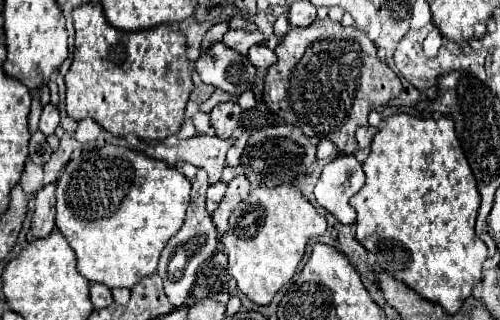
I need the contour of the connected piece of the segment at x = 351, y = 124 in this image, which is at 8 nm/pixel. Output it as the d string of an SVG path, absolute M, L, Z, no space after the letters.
M315 19L309 27L293 27L275 49L277 63L265 75L265 103L287 123L297 125L305 135L317 139L333 141L341 151L355 153L355 131L357 127L367 125L367 117L373 109L385 105L391 97L395 99L401 93L399 77L377 57L375 43L361 29L347 29L341 23L327 19Z

